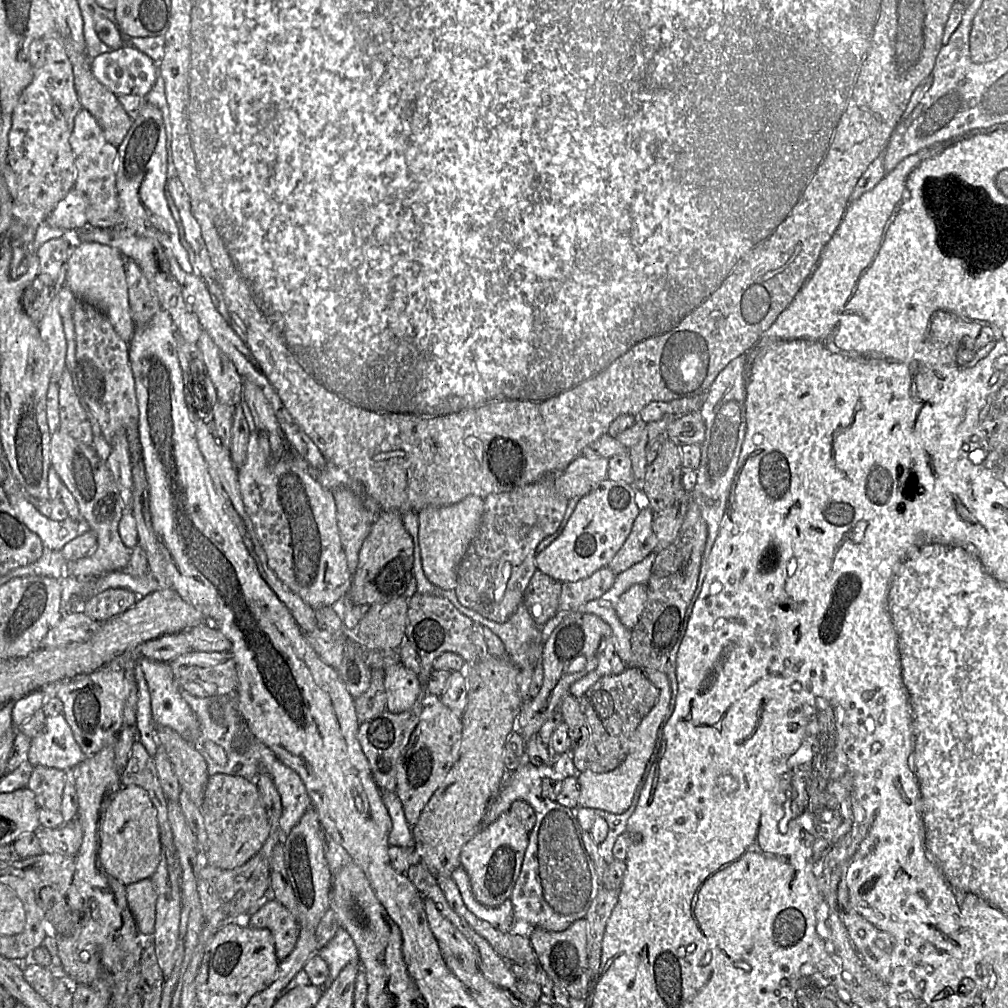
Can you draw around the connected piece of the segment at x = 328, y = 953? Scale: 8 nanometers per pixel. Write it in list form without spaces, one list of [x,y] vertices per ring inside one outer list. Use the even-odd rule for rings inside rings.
[[[342,927],[317,953],[326,961],[329,968],[323,988],[327,988],[348,963],[359,961],[357,947],[350,934]]]

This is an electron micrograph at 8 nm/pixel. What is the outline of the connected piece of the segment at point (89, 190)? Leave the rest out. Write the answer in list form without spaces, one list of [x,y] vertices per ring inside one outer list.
[[[84,108],[75,117],[69,143],[77,167],[74,189],[83,192],[88,199],[86,210],[88,224],[92,227],[101,227],[103,229],[117,227],[120,222],[115,170],[117,148],[106,141],[98,122]]]

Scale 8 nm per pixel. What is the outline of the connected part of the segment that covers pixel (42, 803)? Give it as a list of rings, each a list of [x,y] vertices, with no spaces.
[[[36,766],[27,783],[38,807],[53,812],[60,812],[64,786],[65,771],[45,766]]]

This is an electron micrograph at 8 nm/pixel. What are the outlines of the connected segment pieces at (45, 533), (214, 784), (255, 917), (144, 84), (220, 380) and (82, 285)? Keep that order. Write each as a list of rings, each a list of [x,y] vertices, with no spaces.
[[[10,468],[1,487],[20,521],[41,539],[44,550],[61,550],[68,542],[85,532],[83,524],[72,518],[64,521],[52,520],[21,497],[21,487],[12,476]]]
[[[227,774],[210,775],[199,809],[207,833],[203,864],[225,870],[241,866],[262,848],[269,836],[270,825],[256,780]]]
[[[264,900],[258,908],[249,910],[245,924],[251,928],[268,929],[271,932],[280,961],[291,954],[300,934],[298,921],[276,900]]]
[[[132,45],[90,59],[94,77],[116,96],[145,97],[158,77],[158,67],[148,55]]]
[[[202,331],[197,346],[202,353],[206,374],[215,387],[217,403],[239,404],[243,378],[232,361],[220,351],[205,331]]]
[[[81,242],[75,246],[68,262],[67,286],[75,296],[102,311],[116,333],[128,344],[135,326],[129,305],[126,262],[127,258],[113,247],[96,242]]]

